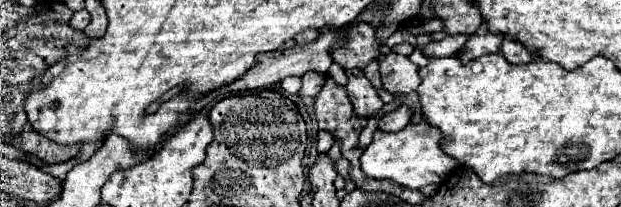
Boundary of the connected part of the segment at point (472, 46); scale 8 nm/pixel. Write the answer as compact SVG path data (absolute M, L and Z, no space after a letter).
M483 23L471 37L469 41L465 43L465 51L463 55L459 57L463 63L467 63L469 59L477 59L481 55L487 55L487 53L499 53L499 47L503 43L503 35L497 35L497 33L491 33L487 23Z

